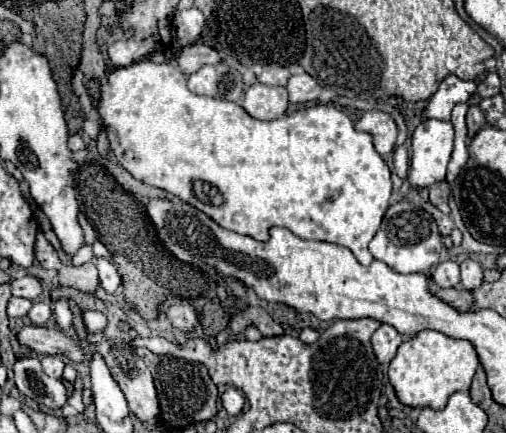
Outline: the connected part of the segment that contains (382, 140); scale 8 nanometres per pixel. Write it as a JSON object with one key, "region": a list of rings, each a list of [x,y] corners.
{"region":[[[369,110],[357,120],[357,130],[373,136],[373,146],[381,156],[387,156],[395,148],[397,126],[393,118],[381,110]]]}

